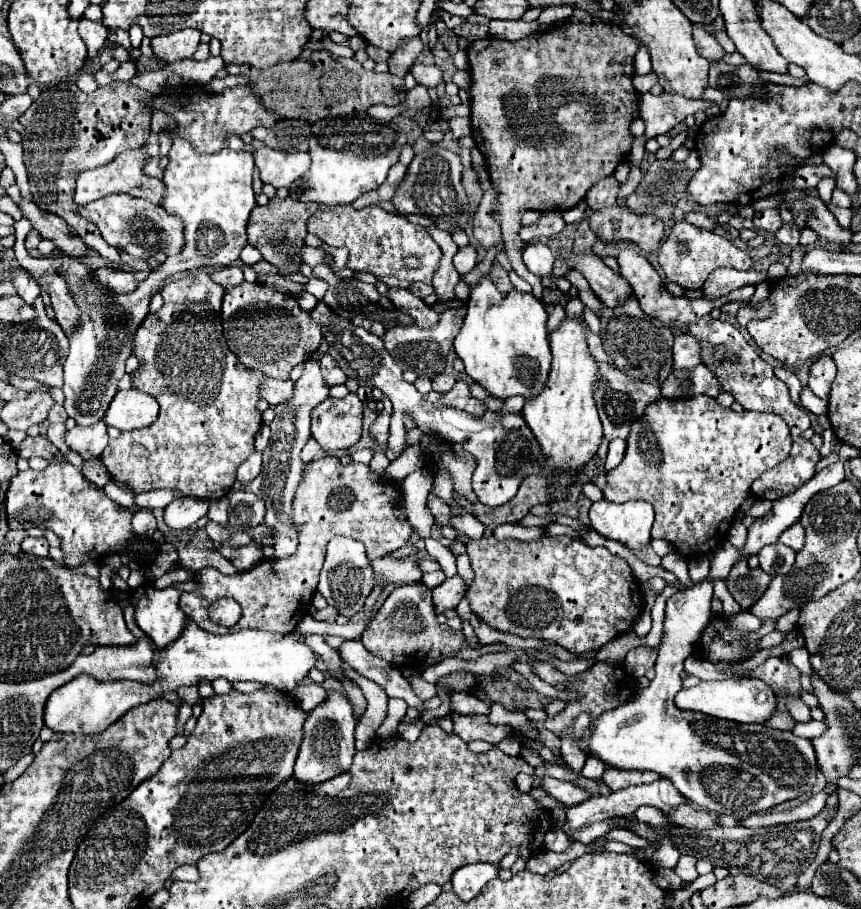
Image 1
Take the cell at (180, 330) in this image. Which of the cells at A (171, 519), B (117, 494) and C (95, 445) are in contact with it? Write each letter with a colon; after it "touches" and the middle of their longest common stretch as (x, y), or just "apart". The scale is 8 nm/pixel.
A: touches (194, 497)
B: touches (126, 484)
C: touches (104, 449)

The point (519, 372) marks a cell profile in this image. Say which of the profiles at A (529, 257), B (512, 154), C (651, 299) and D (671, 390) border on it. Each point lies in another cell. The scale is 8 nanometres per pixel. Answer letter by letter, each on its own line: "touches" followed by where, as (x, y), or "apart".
A: apart
B: touches (536, 297)
C: apart
D: apart

